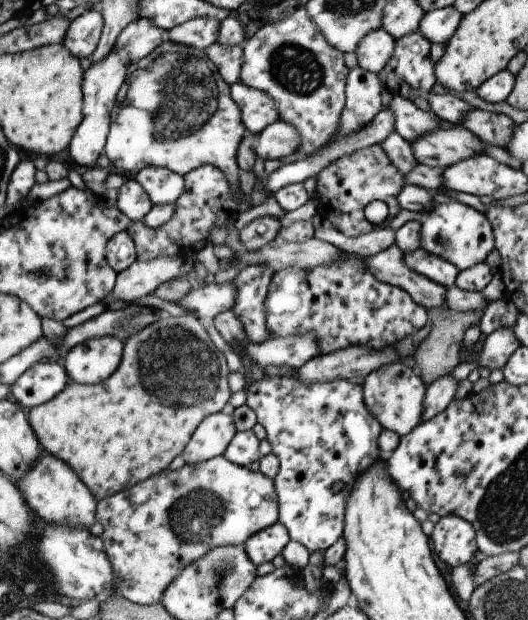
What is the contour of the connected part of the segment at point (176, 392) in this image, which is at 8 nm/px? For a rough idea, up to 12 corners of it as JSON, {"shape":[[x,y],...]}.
{"shape":[[197,318],[27,410],[96,500],[167,469],[230,397]]}

